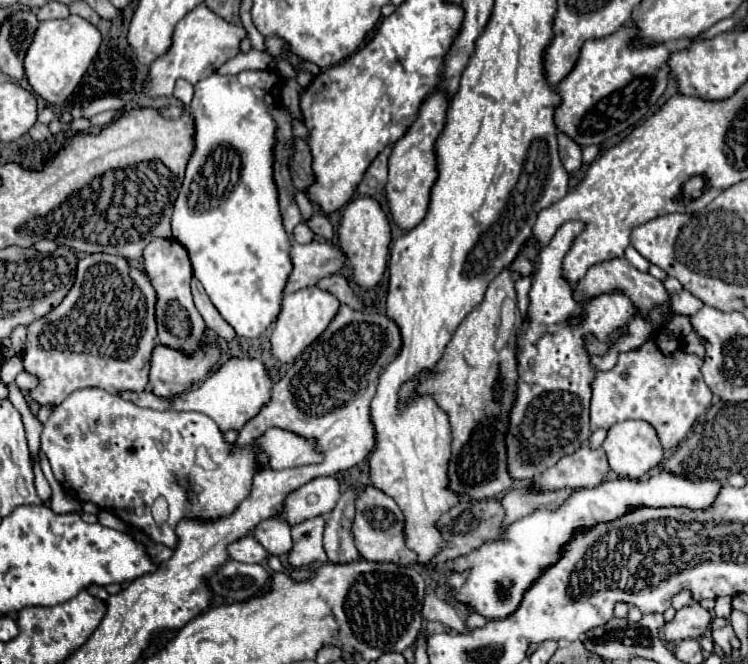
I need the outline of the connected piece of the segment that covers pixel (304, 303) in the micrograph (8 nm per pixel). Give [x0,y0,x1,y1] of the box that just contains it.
[270,285,340,363]

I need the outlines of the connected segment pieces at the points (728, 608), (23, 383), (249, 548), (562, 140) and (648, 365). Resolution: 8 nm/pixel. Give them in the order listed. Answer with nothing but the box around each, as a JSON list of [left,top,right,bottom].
[[714,599,732,619],[16,371,36,393],[228,537,268,563],[558,133,582,173],[590,331,712,451]]

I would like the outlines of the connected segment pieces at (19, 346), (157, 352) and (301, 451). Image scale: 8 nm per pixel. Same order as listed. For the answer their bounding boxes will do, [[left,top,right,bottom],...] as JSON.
[[12,325,26,355],[150,345,220,397],[254,429,324,469]]

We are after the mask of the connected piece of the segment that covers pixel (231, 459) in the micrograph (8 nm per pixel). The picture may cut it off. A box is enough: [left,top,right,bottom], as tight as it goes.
[42,389,258,547]

